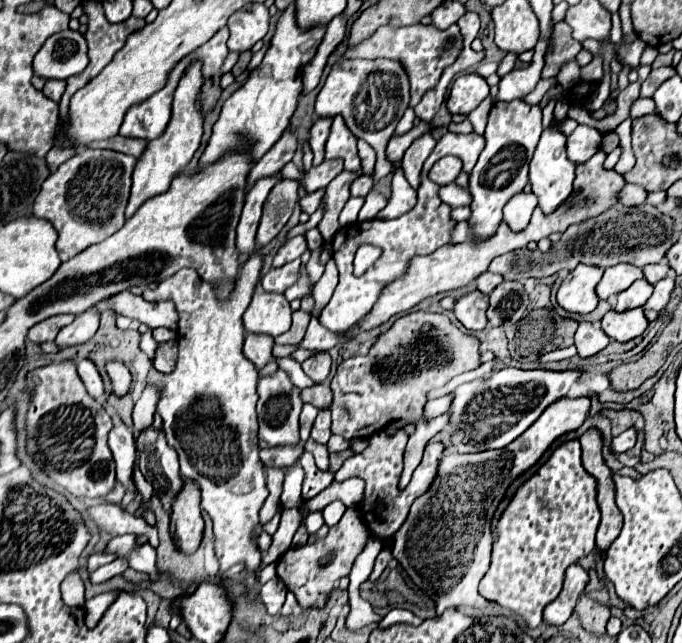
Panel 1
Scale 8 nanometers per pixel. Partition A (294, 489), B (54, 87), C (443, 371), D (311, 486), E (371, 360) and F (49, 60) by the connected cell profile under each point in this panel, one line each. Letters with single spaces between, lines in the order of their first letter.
A
B
C E
D
F

